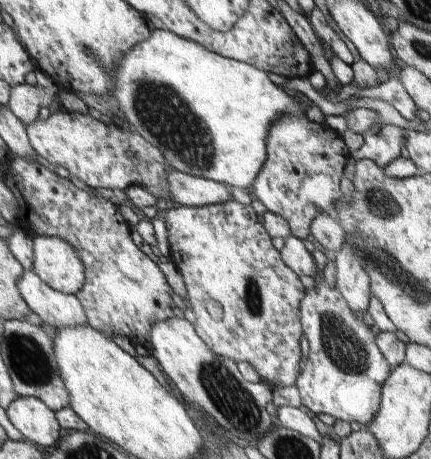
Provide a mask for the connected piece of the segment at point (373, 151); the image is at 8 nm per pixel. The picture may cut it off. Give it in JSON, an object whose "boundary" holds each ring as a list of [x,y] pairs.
{"boundary":[[[383,124],[382,127],[379,135],[373,135],[370,131],[365,133],[363,145],[350,158],[355,161],[369,158],[381,169],[399,158],[406,144],[406,131],[391,124]]]}

